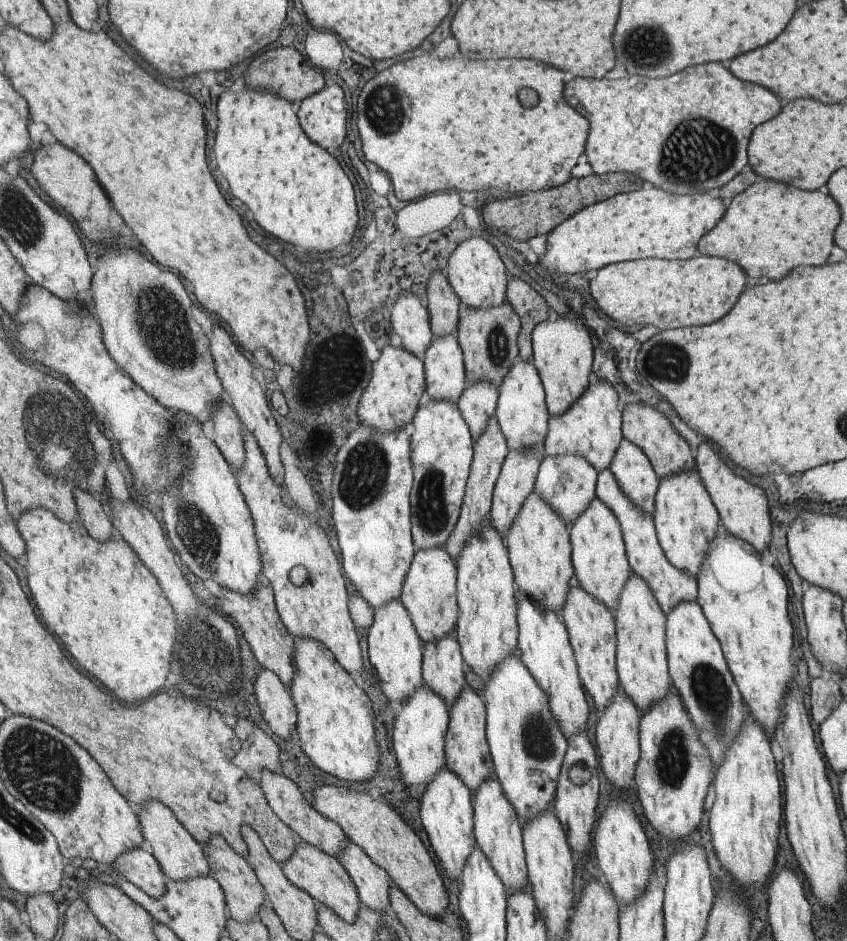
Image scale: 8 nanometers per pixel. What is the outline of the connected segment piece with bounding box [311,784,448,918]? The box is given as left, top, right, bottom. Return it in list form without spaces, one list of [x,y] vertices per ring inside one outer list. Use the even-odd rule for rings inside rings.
[[[328,784],[316,788],[311,797],[314,808],[325,818],[338,823],[349,841],[360,846],[368,858],[389,875],[392,884],[412,900],[418,910],[430,914],[432,918],[443,918],[448,909],[448,894],[444,890],[442,874],[414,830],[410,830],[386,802],[374,800],[366,791]]]

